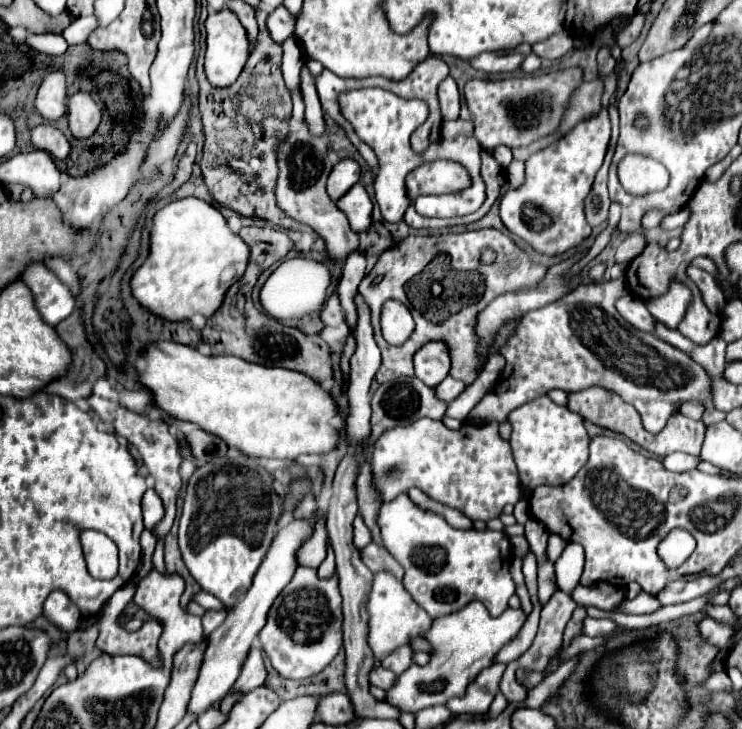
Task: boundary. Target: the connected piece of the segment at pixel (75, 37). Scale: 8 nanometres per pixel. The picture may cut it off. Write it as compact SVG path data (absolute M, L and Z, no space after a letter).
M95 15L79 17L64 29L62 35L69 45L83 45L97 27L99 27L99 21Z

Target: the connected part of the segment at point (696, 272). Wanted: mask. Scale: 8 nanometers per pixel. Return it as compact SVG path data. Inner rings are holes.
M693 265L687 269L687 273L689 273L689 277L693 279L693 283L699 287L705 305L707 305L711 311L721 313L723 307L725 307L725 299L723 299L723 293L721 293L719 285L715 283L715 279L713 279L707 271L703 271L701 267L693 267Z

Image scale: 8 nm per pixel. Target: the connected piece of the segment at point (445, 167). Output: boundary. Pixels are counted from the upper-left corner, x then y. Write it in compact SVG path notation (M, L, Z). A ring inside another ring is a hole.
M449 161L425 163L407 175L406 189L411 199L419 195L441 195L449 191L461 191L469 183L463 167Z

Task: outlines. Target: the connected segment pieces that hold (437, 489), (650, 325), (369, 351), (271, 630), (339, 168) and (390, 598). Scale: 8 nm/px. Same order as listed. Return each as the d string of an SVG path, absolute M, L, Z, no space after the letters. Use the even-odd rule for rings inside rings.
M429 417L417 419L405 427L385 431L375 443L371 457L373 487L383 503L407 493L411 487L421 489L431 499L461 511L469 519L495 519L507 503L521 499L521 483L509 441L499 437L499 423L465 421L457 431L447 429L441 421Z
M623 295L621 299L617 299L615 303L619 315L631 323L635 329L645 331L645 333L653 333L655 331L655 319L653 315L647 311L645 303L641 299L635 299L633 295Z
M355 295L355 311L357 311L357 325L355 325L355 353L351 355L351 361L349 361L349 389L347 389L347 395L349 395L349 417L347 417L347 437L351 441L351 447L357 447L361 443L365 443L365 439L369 437L369 417L371 417L371 407L369 407L369 387L371 387L371 381L381 365L381 353L379 353L379 347L373 339L373 327L371 327L371 317L369 317L369 307L365 303L365 299L361 295Z
M297 567L291 583L275 599L267 623L259 633L265 653L273 667L287 679L307 679L321 673L341 649L341 593L337 591L337 575L319 579L315 569Z
M341 159L333 167L329 181L327 181L329 197L333 201L341 199L359 181L359 175L361 175L361 169L359 169L359 163L355 159Z
M389 573L375 575L367 611L369 611L369 645L375 653L375 659L383 659L397 647L409 645L417 637L425 637L433 625L433 619L427 615L427 611L421 609L413 601L413 597L405 591L405 587L401 587L401 581L397 581Z

